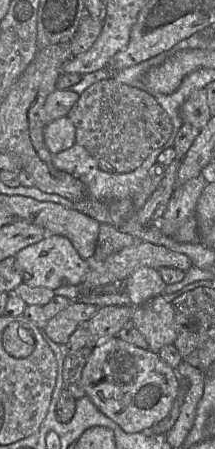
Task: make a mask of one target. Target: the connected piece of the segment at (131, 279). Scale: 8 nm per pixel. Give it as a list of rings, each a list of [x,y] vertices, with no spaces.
[[[146,266],[137,268],[125,280],[125,284],[126,292],[134,307],[161,295],[166,286],[158,269]]]

